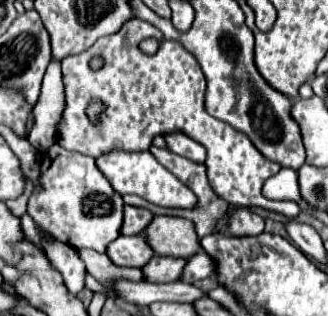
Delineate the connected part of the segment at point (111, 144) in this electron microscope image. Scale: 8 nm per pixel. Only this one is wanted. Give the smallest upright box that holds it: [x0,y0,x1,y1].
[57,18,301,220]

